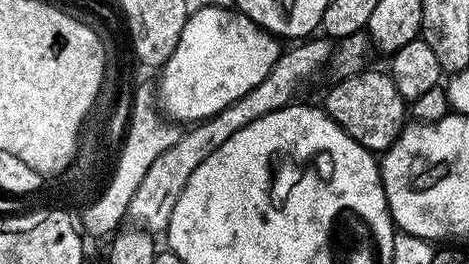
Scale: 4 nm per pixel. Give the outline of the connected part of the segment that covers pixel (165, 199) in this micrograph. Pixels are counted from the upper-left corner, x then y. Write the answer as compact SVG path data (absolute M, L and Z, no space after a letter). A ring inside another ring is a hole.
M308 38L297 43L289 50L281 51L279 58L274 62L270 74L254 90L250 90L242 98L238 98L230 106L226 106L216 116L201 120L188 133L181 135L158 158L154 158L154 166L146 170L146 178L142 178L142 186L134 190L134 198L130 198L127 219L135 227L144 229L151 234L163 233L170 222L170 214L174 214L174 206L178 206L178 198L194 170L230 138L242 126L246 126L251 120L262 118L268 112L277 112L279 108L286 108L297 99L296 96L311 80L316 80L327 69L328 62L332 58L333 41L328 38Z

